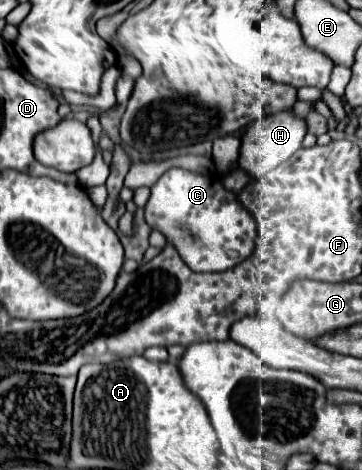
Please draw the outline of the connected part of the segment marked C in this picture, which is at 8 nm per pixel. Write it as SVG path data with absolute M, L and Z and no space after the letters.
M171 167L165 171L155 185L151 185L151 195L145 205L145 221L151 229L161 231L169 243L173 243L181 255L181 259L187 263L189 269L201 271L201 273L217 273L225 271L229 267L235 267L237 263L245 261L253 253L255 239L257 239L257 223L241 203L237 203L237 195L227 191L217 177L187 171L181 167Z

